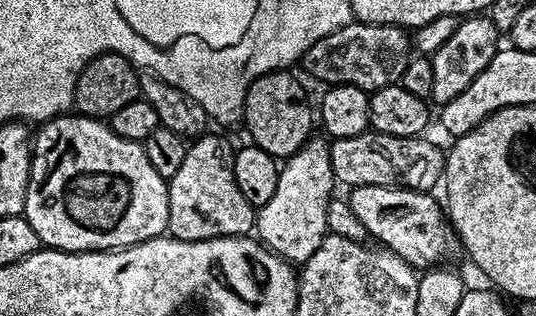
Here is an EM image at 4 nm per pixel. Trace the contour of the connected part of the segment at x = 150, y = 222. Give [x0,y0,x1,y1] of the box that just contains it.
[22,115,169,253]

